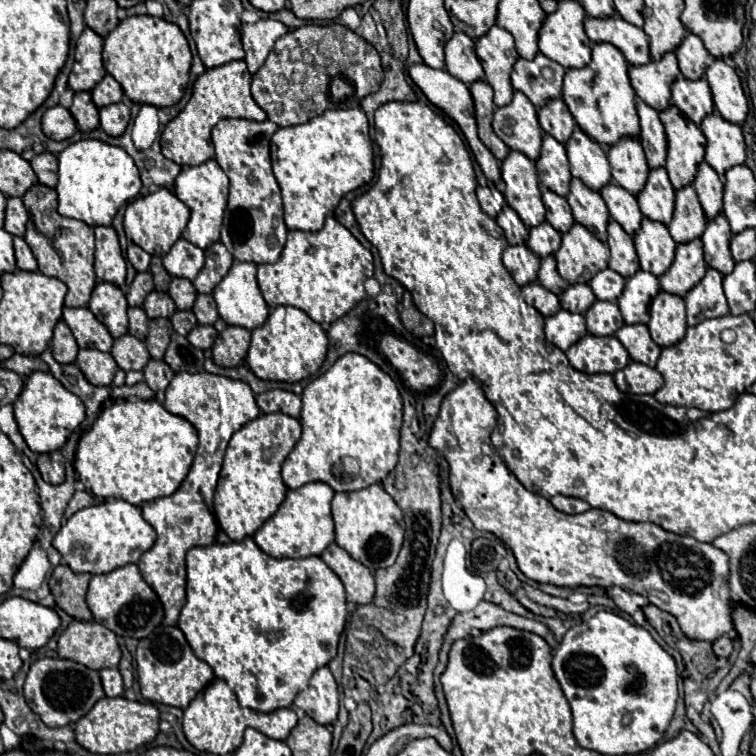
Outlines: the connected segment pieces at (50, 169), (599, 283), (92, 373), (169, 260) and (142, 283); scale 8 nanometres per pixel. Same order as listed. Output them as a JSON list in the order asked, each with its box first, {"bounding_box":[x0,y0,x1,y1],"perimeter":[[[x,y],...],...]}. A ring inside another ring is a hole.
[{"bounding_box":[30,152,58,188],"perimeter":[[[50,152],[38,154],[30,160],[30,164],[32,164],[32,170],[36,172],[40,184],[44,184],[48,188],[56,186],[56,182],[58,182],[58,160],[54,154],[50,154]]]},{"bounding_box":[590,268,626,300],"perimeter":[[[604,268],[600,270],[592,280],[590,280],[590,288],[594,290],[598,300],[616,300],[622,294],[622,288],[626,284],[626,278],[622,278],[618,272]]]},{"bounding_box":[76,348,118,386],"perimeter":[[[82,348],[78,352],[76,364],[84,372],[86,380],[96,386],[110,386],[114,374],[118,370],[118,366],[110,354],[92,350],[92,348]]]},{"bounding_box":[162,238,204,280],"perimeter":[[[180,238],[172,246],[172,250],[164,256],[162,262],[164,262],[164,268],[168,270],[170,276],[194,280],[198,276],[200,268],[204,266],[204,250],[190,244],[188,240]]]},{"bounding_box":[126,272,154,308],"perimeter":[[[140,272],[136,274],[134,282],[130,284],[128,292],[126,292],[126,300],[128,300],[128,306],[134,306],[134,308],[140,308],[146,300],[146,296],[154,290],[154,282],[152,282],[152,274],[150,272]]]}]

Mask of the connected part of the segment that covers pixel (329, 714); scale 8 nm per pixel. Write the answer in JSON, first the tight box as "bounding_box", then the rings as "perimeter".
{"bounding_box":[294,666,338,726],"perimeter":[[[328,666],[318,668],[308,684],[306,690],[302,690],[294,706],[302,708],[312,720],[316,720],[322,726],[328,726],[338,716],[338,686],[328,670]]]}

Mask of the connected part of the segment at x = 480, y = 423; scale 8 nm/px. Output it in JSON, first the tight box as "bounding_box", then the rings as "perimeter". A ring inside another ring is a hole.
{"bounding_box":[430,378,732,642],"perimeter":[[[470,378],[460,382],[440,406],[440,414],[430,432],[430,446],[440,450],[450,464],[450,488],[462,510],[478,530],[496,534],[516,556],[518,568],[534,582],[556,586],[622,586],[630,592],[646,596],[660,610],[676,616],[682,632],[692,640],[714,642],[732,628],[730,618],[730,588],[728,588],[728,558],[712,544],[702,544],[692,536],[672,534],[652,522],[626,522],[608,510],[590,508],[582,514],[564,514],[556,510],[544,496],[528,492],[518,478],[506,468],[504,460],[492,448],[490,434],[496,426],[496,410],[484,398],[482,388]]]}

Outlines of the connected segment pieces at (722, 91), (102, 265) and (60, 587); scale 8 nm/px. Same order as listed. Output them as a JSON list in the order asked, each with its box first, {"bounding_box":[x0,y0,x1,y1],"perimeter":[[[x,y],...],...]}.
[{"bounding_box":[706,58,748,124],"perimeter":[[[714,58],[706,70],[706,80],[710,84],[718,114],[728,122],[744,124],[748,114],[748,102],[736,70],[728,66],[722,58]]]},{"bounding_box":[94,226,126,288],"perimeter":[[[104,226],[94,228],[94,232],[96,232],[94,272],[100,282],[108,282],[122,288],[126,278],[126,260],[120,252],[118,236],[114,228],[104,228]]]},{"bounding_box":[48,566,92,622],"perimeter":[[[68,566],[54,568],[48,582],[50,592],[56,598],[56,606],[62,608],[68,616],[84,622],[92,620],[90,608],[86,604],[88,582],[90,582],[88,574],[74,574]]]}]

